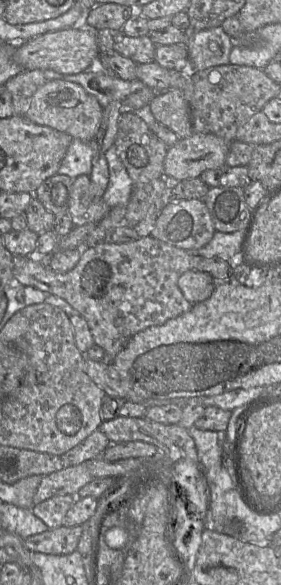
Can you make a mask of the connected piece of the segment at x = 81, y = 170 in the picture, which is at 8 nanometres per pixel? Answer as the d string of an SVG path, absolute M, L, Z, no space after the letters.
M96 137L91 141L73 139L61 162L58 174L67 175L72 179L80 175L90 176L92 172L92 158L96 151Z

